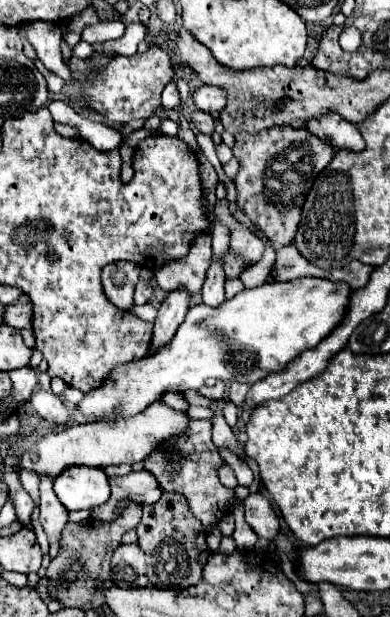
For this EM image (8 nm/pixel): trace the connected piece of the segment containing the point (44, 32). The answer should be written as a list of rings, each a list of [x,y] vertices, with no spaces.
[[[33,22],[27,26],[27,40],[37,52],[37,58],[57,76],[67,83],[74,78],[69,67],[61,60],[61,28],[57,24],[45,24],[45,22]]]

